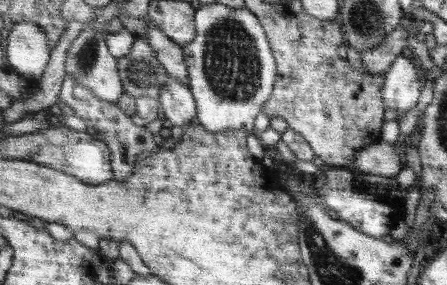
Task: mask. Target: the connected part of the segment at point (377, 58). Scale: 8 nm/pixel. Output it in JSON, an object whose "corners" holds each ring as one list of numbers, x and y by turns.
{"corners":[[397,26,379,47,359,53,363,67,369,74,384,74,399,54,406,53,408,37,409,32,403,26]]}

